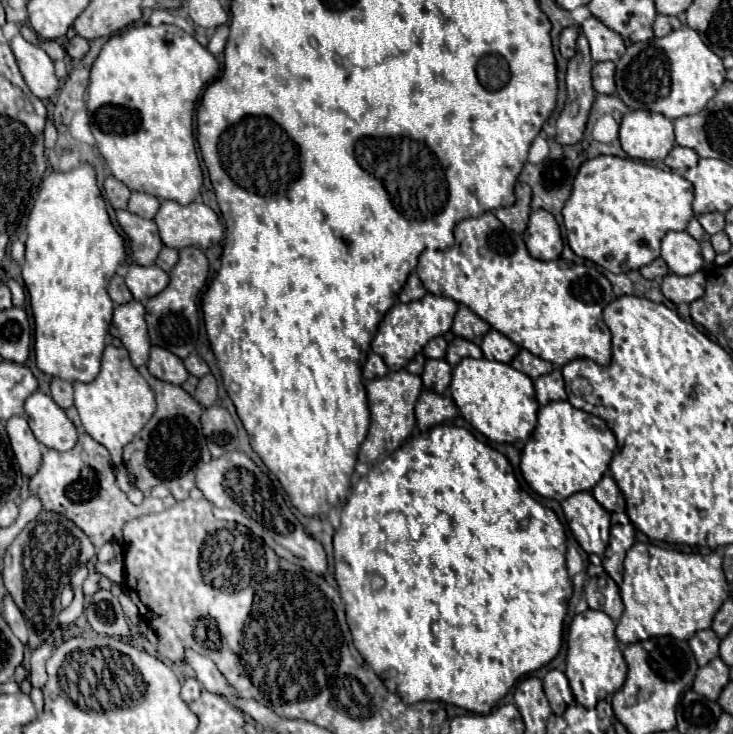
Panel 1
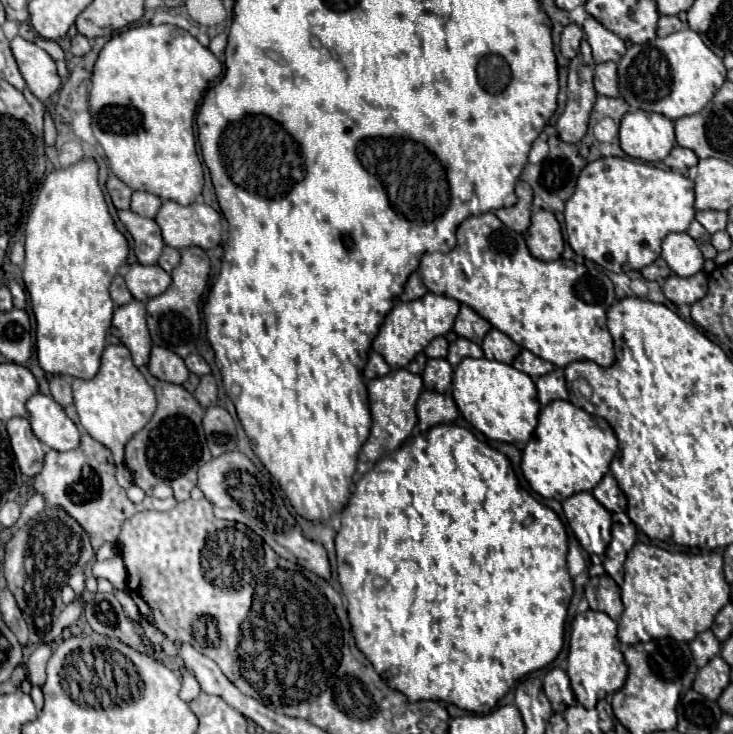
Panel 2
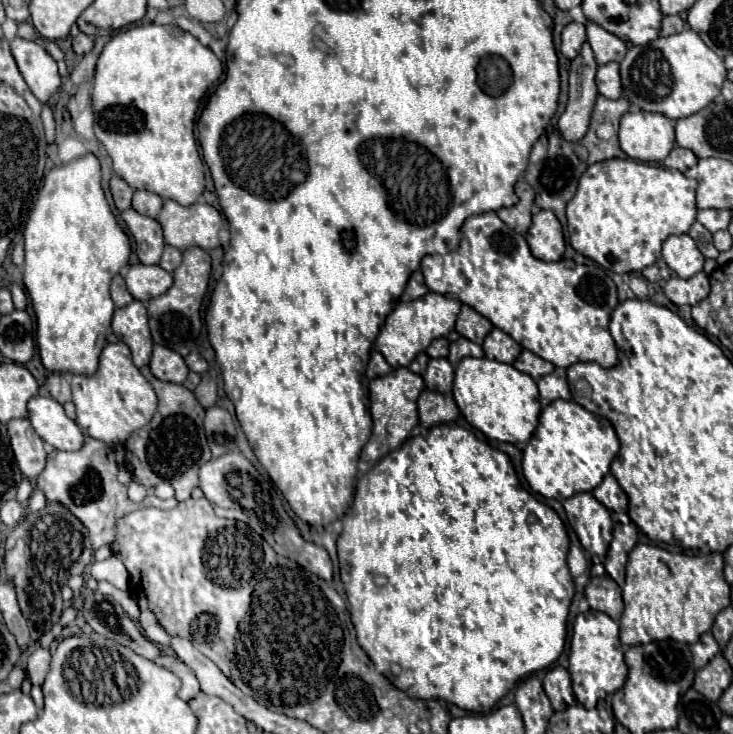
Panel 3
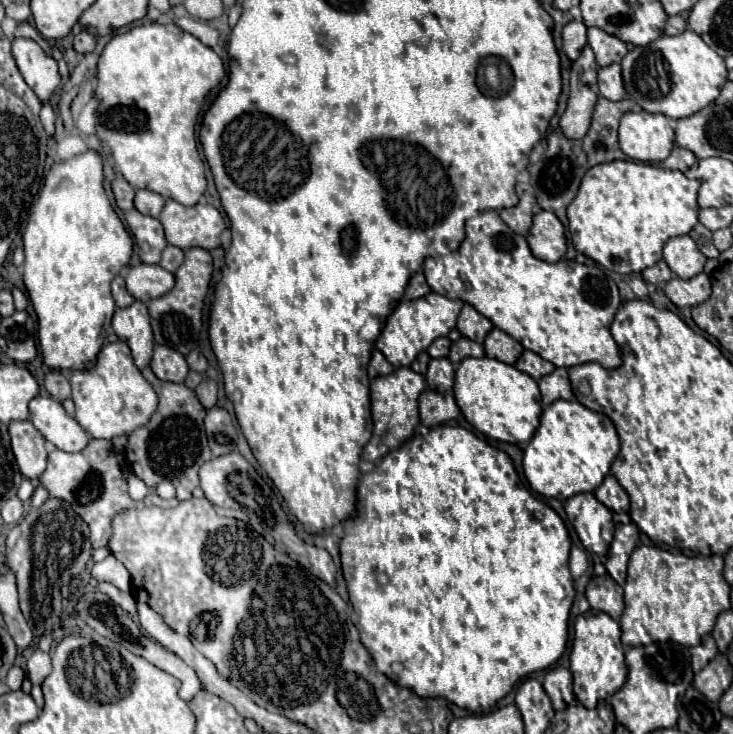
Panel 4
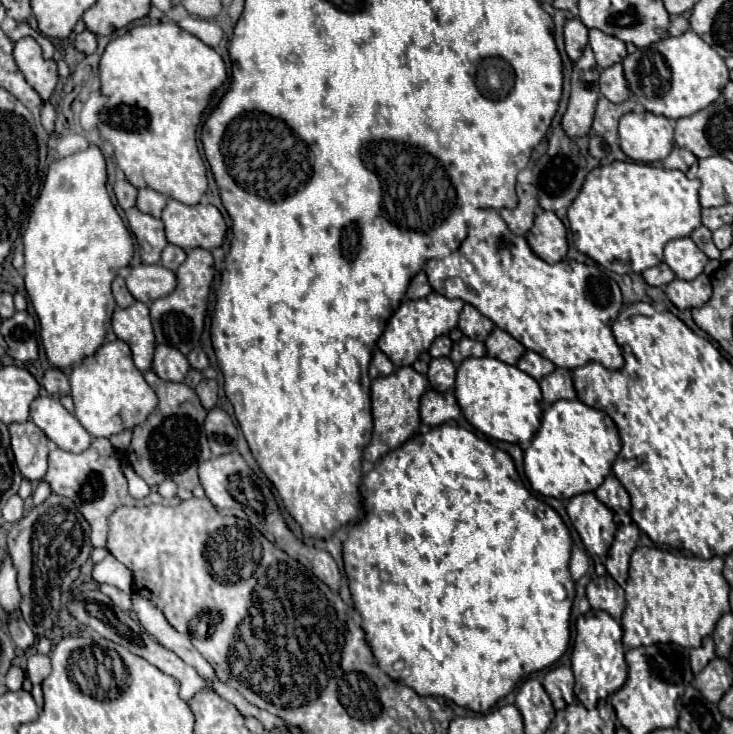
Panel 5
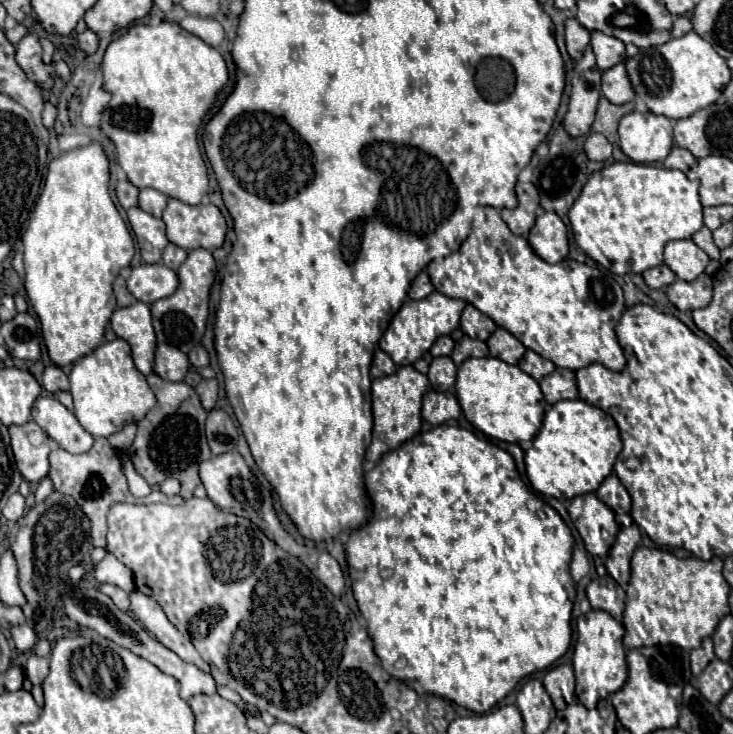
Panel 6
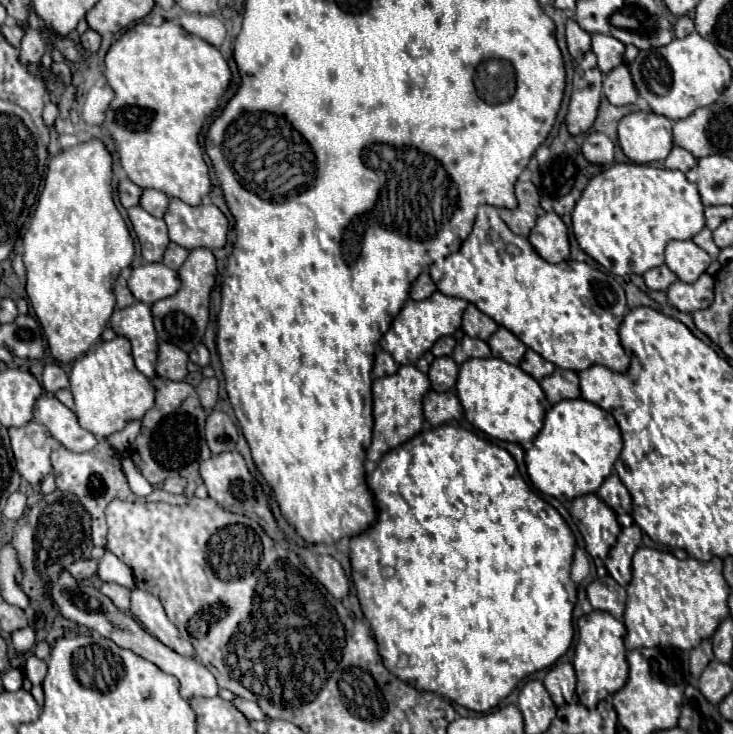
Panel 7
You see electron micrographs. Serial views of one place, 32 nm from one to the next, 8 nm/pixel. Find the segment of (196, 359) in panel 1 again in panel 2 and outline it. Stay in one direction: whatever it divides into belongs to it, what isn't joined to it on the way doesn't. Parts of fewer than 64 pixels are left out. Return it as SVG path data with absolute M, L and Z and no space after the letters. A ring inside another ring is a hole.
M192 352L184 362L186 362L186 368L188 368L192 374L196 374L196 376L204 376L204 374L210 372L210 366L206 364L206 360L204 360L200 354L196 354L196 352Z

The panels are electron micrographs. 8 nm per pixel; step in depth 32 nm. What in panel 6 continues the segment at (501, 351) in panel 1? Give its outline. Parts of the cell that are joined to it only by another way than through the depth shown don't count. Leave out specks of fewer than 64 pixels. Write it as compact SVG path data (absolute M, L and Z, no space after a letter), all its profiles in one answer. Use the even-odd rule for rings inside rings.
M496 328L496 332L486 340L490 356L500 358L508 364L518 364L518 360L522 358L522 354L526 352L524 344L518 342L510 332L506 332L504 328Z

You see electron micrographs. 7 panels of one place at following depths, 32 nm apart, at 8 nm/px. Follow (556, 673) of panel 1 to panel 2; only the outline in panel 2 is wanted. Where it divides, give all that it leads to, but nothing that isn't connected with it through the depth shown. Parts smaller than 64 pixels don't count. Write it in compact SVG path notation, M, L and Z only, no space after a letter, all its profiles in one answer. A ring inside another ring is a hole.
M555 667L548 670L544 678L544 692L552 702L554 712L564 712L567 707L577 703L569 678L561 668Z

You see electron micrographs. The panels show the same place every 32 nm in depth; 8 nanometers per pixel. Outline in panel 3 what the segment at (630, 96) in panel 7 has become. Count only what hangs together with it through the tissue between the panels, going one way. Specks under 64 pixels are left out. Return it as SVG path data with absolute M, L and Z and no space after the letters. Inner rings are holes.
M616 62L598 66L598 72L596 72L596 88L606 98L612 98L612 100L620 98L622 86L620 86L620 74L618 74L618 64Z

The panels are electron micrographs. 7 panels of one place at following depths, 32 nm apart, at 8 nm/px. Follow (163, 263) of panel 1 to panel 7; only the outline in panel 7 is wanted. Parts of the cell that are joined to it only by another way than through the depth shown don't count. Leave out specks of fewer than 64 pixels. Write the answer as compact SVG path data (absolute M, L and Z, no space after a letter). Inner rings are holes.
M170 242L168 248L166 248L166 252L164 252L164 264L168 264L168 268L172 268L172 270L178 270L184 264L186 256L188 256L186 248Z

